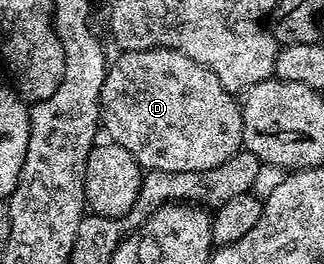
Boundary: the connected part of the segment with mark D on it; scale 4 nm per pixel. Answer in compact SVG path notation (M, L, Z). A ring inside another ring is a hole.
M133 49L123 51L118 54L120 57L110 62L107 70L107 77L103 80L101 95L99 96L99 120L101 122L102 132L109 138L113 144L119 144L133 155L143 171L156 169L157 171L205 171L225 163L233 154L243 149L243 128L241 127L241 113L239 111L240 102L225 87L221 87L221 81L213 71L209 71L201 63L189 59L189 55L181 55L172 49Z

